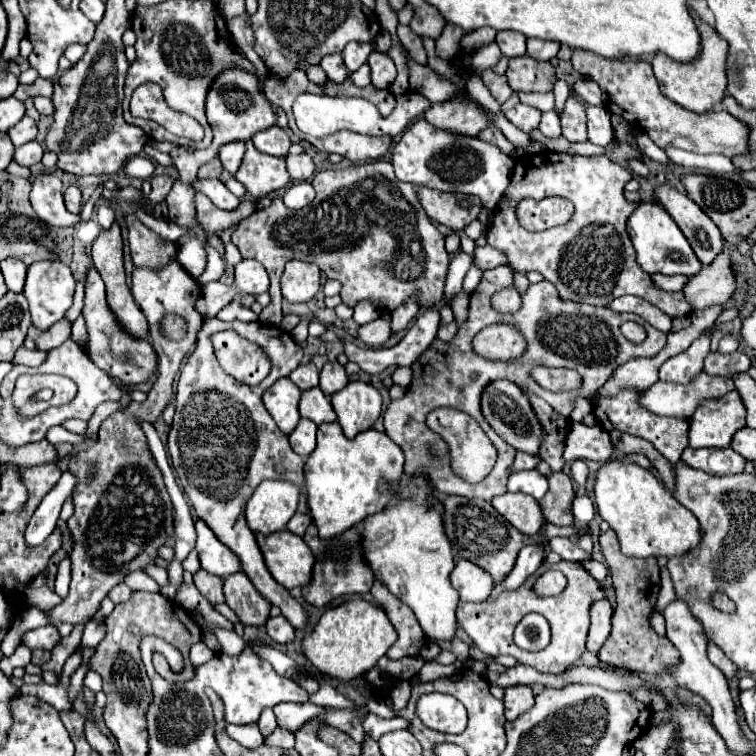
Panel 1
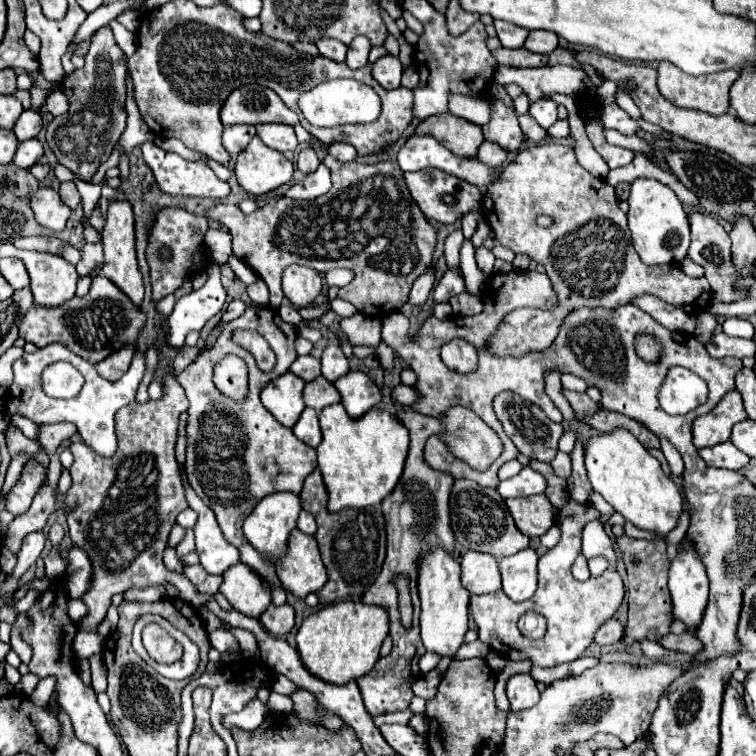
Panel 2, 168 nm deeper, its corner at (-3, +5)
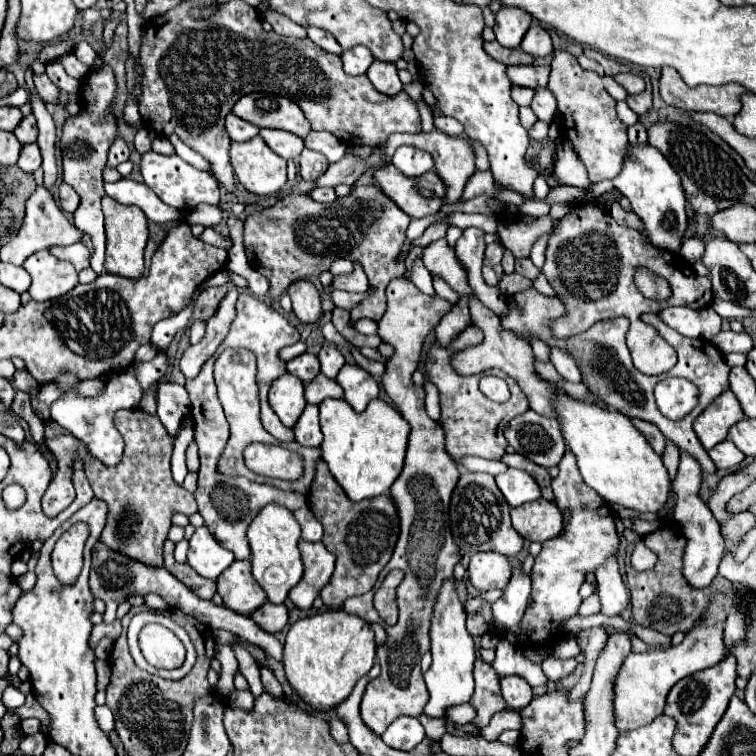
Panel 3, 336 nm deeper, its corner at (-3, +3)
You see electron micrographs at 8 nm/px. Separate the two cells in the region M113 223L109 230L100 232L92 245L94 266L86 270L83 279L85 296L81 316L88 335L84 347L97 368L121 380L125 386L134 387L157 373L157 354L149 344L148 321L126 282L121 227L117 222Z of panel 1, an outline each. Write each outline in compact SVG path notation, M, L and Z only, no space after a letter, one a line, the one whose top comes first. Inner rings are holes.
M114 221L113 223L109 230L104 229L100 232L100 235L92 245L92 262L100 277L102 277L102 281L104 281L106 301L110 310L114 313L114 317L120 323L122 331L126 331L134 340L145 340L149 337L149 324L144 317L144 313L134 301L131 287L126 282L121 227L117 222Z
M94 266L86 270L84 276L83 307L81 316L85 321L88 335L87 354L96 364L97 368L104 370L107 375L112 375L121 380L125 386L134 387L150 380L154 373L157 373L157 354L154 347L149 344L149 339L134 340L126 331L122 331L120 323L114 317L106 301L105 285L99 272Z

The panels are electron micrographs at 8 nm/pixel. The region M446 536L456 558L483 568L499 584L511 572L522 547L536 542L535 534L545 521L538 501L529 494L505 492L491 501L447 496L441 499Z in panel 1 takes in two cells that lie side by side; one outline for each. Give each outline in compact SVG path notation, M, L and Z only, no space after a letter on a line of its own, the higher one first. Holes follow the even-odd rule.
M505 492L494 496L491 503L496 512L522 534L534 536L545 521L538 501L529 494Z
M447 496L441 499L446 536L451 542L456 558L469 560L483 568L499 584L511 572L522 547L536 542L536 536L522 534L496 512L491 501Z

